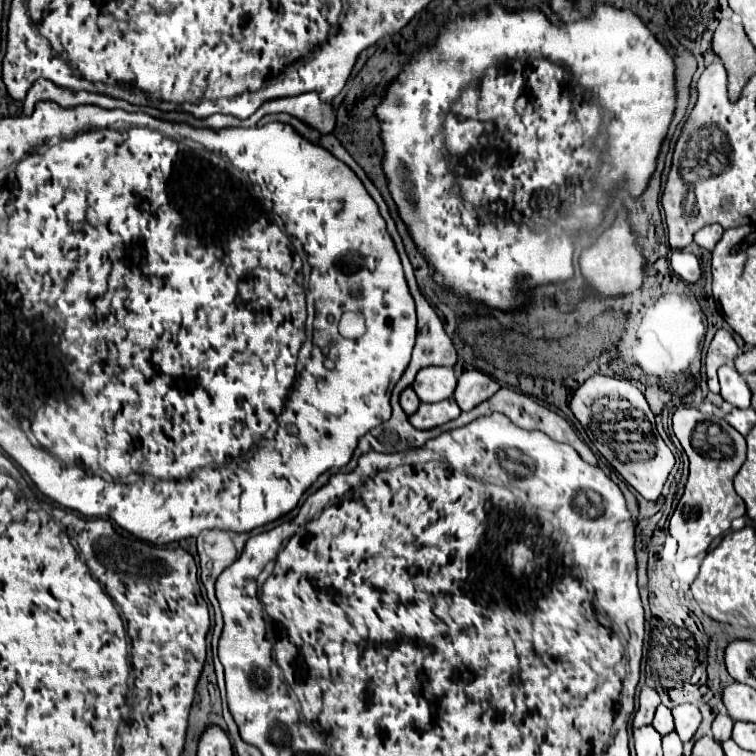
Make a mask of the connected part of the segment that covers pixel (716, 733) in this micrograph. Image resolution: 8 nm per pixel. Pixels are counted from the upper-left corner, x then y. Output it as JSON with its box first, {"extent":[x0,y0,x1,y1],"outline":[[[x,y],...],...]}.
{"extent":[713,713,733,741],"outline":[[[719,713],[717,719],[713,721],[713,737],[715,741],[727,741],[731,737],[731,729],[733,729],[733,719],[727,713]]]}

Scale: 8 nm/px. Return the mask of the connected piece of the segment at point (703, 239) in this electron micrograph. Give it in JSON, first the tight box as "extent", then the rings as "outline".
{"extent":[693,225,723,251],"outline":[[[707,225],[707,227],[699,229],[693,235],[693,243],[697,243],[699,247],[703,247],[707,251],[713,251],[717,241],[721,239],[721,235],[723,235],[723,227],[721,225]]]}

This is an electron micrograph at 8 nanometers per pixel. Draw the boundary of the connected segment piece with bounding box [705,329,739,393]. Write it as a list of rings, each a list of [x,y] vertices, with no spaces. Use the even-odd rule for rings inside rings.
[[[719,329],[709,345],[709,351],[707,351],[707,359],[705,359],[705,365],[707,365],[707,383],[709,383],[709,391],[713,393],[719,393],[719,381],[717,381],[717,369],[723,365],[723,363],[731,363],[739,353],[739,347],[735,343],[735,339],[731,337],[729,331],[725,329]]]

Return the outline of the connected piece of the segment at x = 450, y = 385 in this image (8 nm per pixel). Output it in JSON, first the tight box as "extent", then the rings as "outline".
{"extent":[413,367,457,403],"outline":[[[425,367],[413,381],[413,391],[423,403],[437,403],[453,397],[457,379],[451,367]]]}

